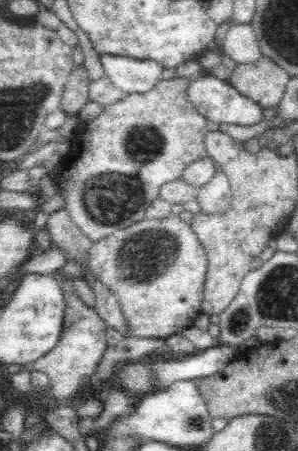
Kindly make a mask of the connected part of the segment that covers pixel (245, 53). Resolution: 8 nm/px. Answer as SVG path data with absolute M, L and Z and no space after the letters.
M233 22L231 24L223 39L221 53L225 53L237 65L257 64L257 60L263 58L257 37L250 23Z

